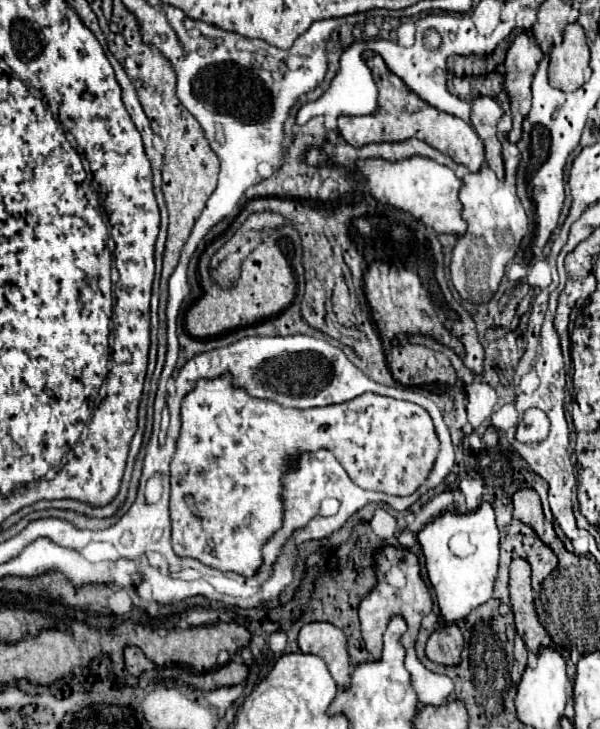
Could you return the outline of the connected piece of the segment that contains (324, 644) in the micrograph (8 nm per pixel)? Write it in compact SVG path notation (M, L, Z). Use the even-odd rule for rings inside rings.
M329 622L305 624L299 632L299 648L301 652L315 654L325 660L339 690L349 684L351 664L347 654L347 638L341 630L337 630L337 626Z

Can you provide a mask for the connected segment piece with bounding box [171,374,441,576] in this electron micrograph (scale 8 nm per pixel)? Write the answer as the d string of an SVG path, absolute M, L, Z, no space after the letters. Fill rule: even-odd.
M229 374L215 380L199 380L183 398L181 422L177 452L171 462L173 550L179 556L191 556L223 572L237 572L243 576L253 576L257 572L261 566L261 546L281 528L281 474L287 470L289 454L313 452L319 448L331 450L357 486L393 496L409 496L429 478L441 446L429 412L413 402L365 392L349 402L293 410L269 400L251 398L245 390L233 388Z

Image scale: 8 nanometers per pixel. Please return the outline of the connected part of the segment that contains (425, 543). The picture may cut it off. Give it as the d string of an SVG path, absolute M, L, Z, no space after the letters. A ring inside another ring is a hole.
M483 502L481 508L471 514L445 512L437 516L419 532L419 542L427 560L427 572L437 594L441 616L447 622L465 618L473 608L491 598L499 562L499 530L495 526L491 504Z

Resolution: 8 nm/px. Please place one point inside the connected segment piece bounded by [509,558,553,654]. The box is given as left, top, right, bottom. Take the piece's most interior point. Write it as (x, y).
(528, 625)

